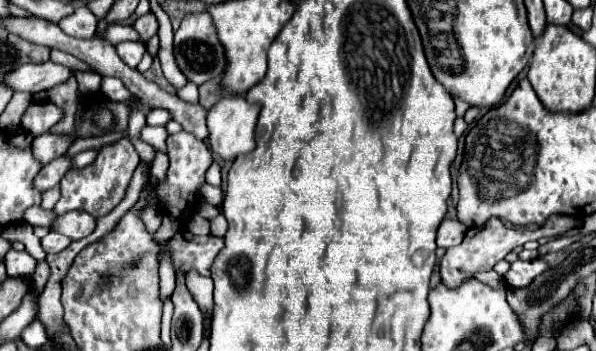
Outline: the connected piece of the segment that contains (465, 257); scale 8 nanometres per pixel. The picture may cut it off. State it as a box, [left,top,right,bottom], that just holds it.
[442,216,578,288]

